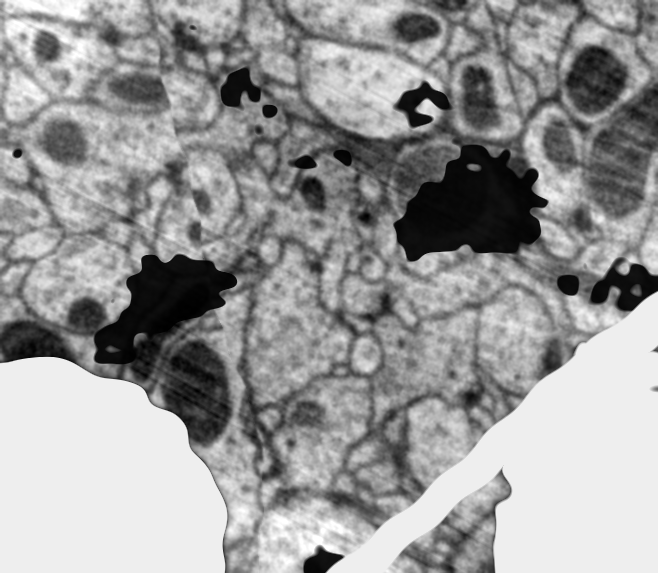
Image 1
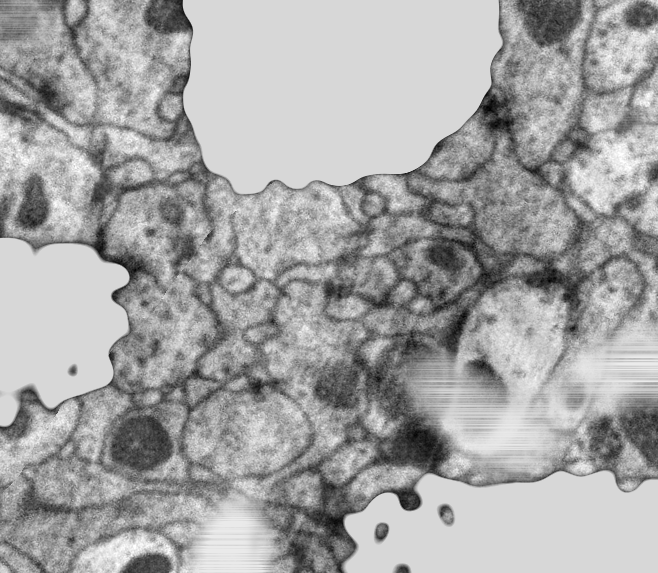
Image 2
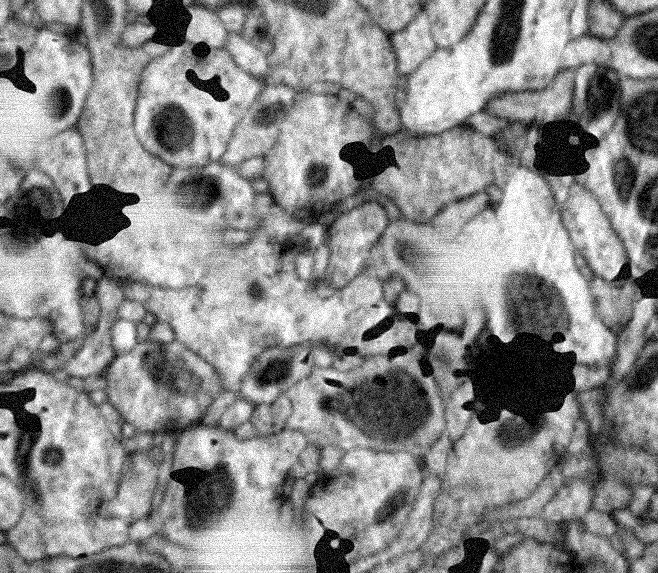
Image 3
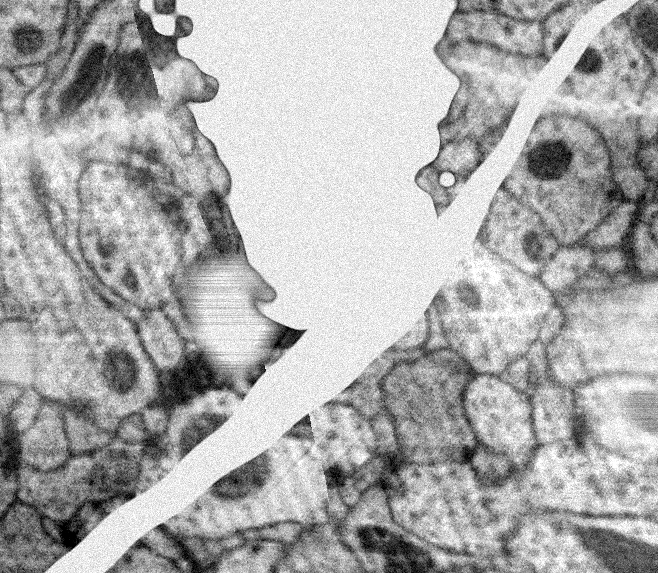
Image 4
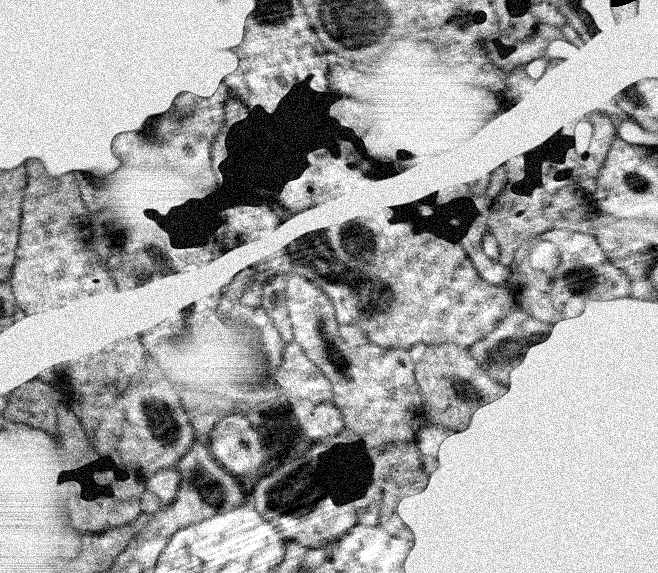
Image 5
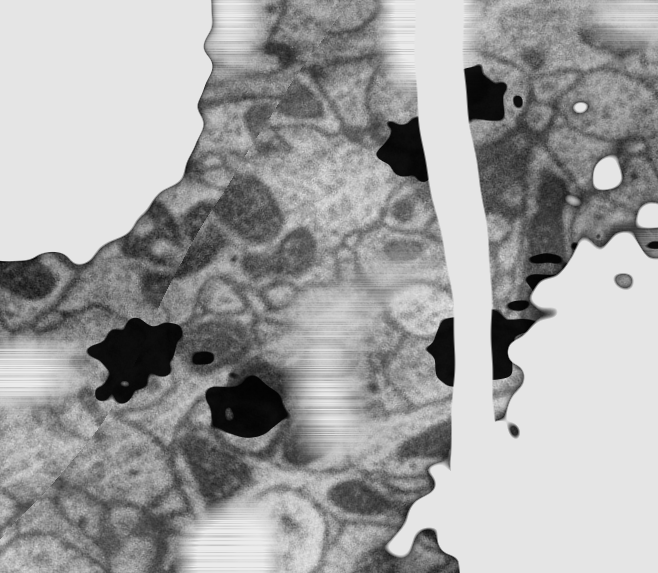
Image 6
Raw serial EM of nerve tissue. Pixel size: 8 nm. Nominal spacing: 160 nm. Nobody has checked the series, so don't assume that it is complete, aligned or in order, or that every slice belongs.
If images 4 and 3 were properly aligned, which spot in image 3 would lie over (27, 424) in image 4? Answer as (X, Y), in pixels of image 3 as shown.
(576, 498)

